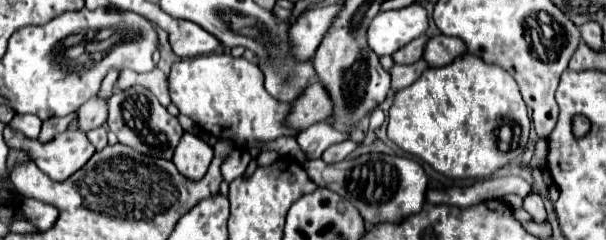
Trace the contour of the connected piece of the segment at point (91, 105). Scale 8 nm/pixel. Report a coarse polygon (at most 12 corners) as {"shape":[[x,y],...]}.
{"shape":[[93,96],[79,110],[83,132],[107,120],[107,98]]}

